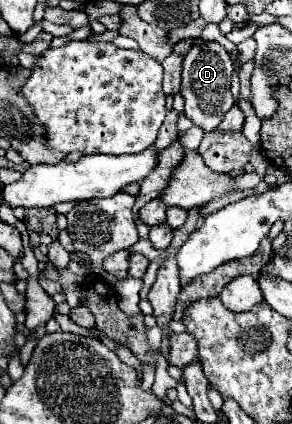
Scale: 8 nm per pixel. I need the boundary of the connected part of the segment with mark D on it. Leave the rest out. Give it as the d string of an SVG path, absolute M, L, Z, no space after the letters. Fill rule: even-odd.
M204 39L202 43L196 43L184 57L182 65L182 97L186 99L184 115L198 127L202 127L206 133L214 131L224 113L234 105L230 95L230 77L232 77L232 59L226 47L222 47L218 41Z

